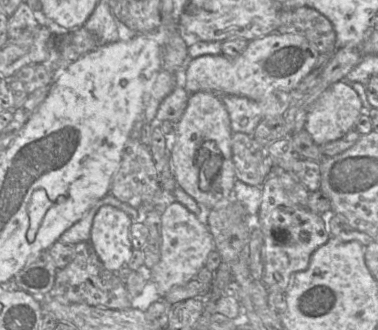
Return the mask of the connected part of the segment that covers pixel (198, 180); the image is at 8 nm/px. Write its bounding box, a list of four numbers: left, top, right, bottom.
[170,91,236,210]

